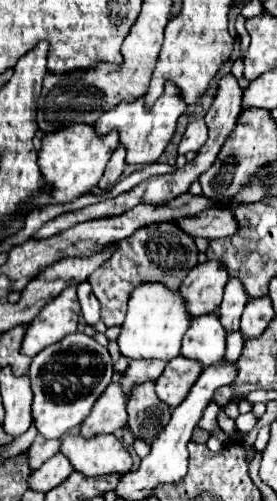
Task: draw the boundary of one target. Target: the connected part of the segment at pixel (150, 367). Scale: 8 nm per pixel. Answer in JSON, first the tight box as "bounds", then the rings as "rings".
{"bounds":[119,360,167,398],"rings":[[[131,360],[129,368],[125,370],[123,378],[119,380],[123,394],[129,398],[131,396],[131,388],[147,382],[147,380],[157,380],[157,376],[163,372],[167,362],[163,360]]]}

